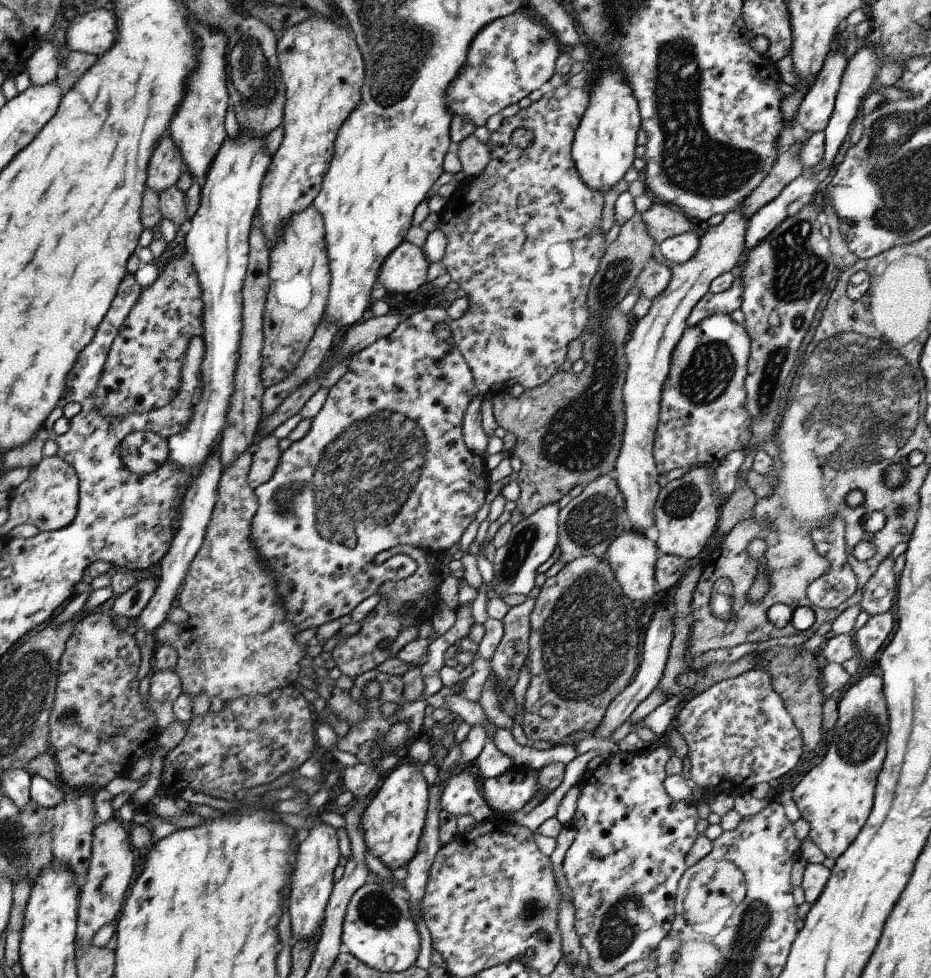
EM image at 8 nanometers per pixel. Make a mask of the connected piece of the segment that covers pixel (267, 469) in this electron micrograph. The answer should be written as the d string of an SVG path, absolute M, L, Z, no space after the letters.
M271 435L262 438L253 454L252 469L249 471L249 483L255 490L274 476L282 452L279 440Z

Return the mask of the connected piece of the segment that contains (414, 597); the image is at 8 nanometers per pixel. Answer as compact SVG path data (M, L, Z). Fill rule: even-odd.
M397 545L393 548L387 549L386 551L380 552L374 560L374 564L382 565L389 558L396 556L398 554L408 555L410 558L414 559L418 563L418 569L414 572L413 576L406 578L406 580L399 582L382 582L381 589L378 590L378 598L382 598L378 602L377 609L373 610L373 613L369 613L361 622L360 631L354 635L342 639L340 643L334 648L333 659L336 663L336 673L343 673L348 676L358 677L365 674L367 671L375 669L379 664L383 663L385 659L388 658L390 652L390 646L394 640L396 640L400 630L406 627L416 627L425 628L427 623L435 615L436 607L439 604L439 588L442 584L442 579L438 572L438 567L434 568L432 562L429 562L429 552L424 552L422 549L418 549L407 545ZM387 639L389 646L384 650L378 647L380 641Z

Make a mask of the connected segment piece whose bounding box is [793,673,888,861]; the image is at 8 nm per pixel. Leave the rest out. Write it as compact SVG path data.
M872 673L858 680L844 697L838 701L838 720L834 726L834 736L824 760L812 768L793 790L794 802L803 820L809 823L810 840L826 855L835 861L851 846L862 831L873 808L875 787L886 757L888 737L888 714L883 694L883 681L880 675Z

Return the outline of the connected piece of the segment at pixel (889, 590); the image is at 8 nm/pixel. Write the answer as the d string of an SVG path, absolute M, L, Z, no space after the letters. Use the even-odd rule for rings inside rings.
M888 556L864 586L860 604L870 617L889 612L897 595L895 560Z

